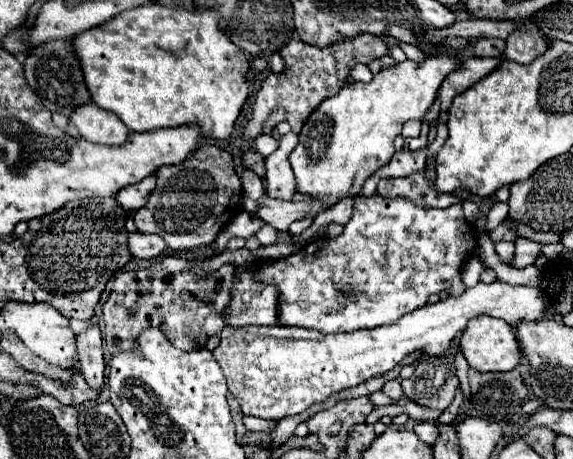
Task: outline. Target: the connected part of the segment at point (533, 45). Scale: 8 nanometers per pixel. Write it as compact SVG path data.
M532 20L520 22L520 26L520 30L508 36L504 56L518 64L530 64L538 56L542 56L548 46L544 42L544 32L540 32L540 28L532 24Z

